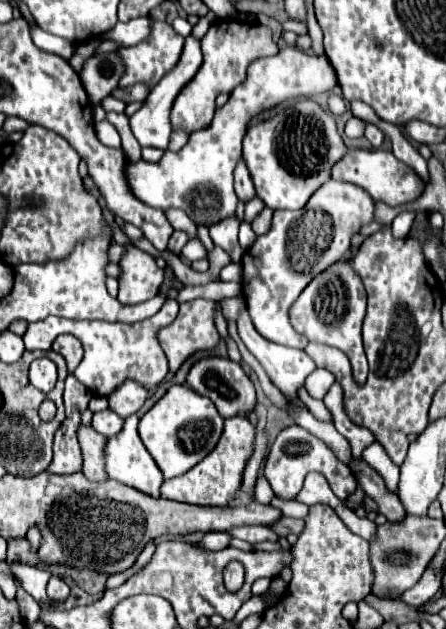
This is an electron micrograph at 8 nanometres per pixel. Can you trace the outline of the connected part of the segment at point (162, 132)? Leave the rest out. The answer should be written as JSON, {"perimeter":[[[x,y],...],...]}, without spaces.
{"perimeter":[[[187,36],[187,38],[185,38],[185,48],[183,48],[181,60],[179,60],[179,64],[175,66],[175,70],[171,70],[171,74],[167,74],[167,78],[163,78],[163,80],[149,92],[147,100],[143,102],[143,106],[129,118],[133,136],[137,138],[137,142],[141,144],[141,148],[145,148],[145,146],[161,148],[161,150],[167,148],[169,136],[171,136],[171,132],[173,132],[171,122],[169,122],[169,114],[171,114],[173,100],[175,100],[175,96],[179,94],[179,90],[195,76],[195,72],[199,70],[201,62],[203,62],[203,58],[201,58],[201,42],[199,42],[199,38]]]}

